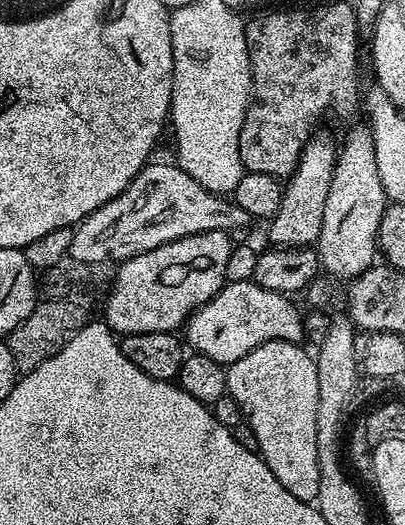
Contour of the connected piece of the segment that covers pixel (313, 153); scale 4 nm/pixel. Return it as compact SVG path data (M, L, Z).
M322 132L311 133L306 146L302 148L294 172L285 182L278 215L269 222L271 246L283 249L305 249L317 242L320 227L324 227L324 206L328 199L328 190L332 187L332 175L340 145L337 140L334 142L332 134Z

